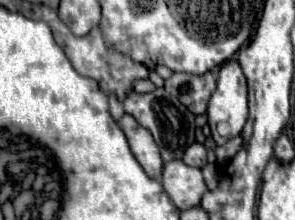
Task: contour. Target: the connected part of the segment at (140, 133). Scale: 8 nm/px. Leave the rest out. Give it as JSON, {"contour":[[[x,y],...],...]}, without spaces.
{"contour":[[[125,114],[119,120],[119,126],[125,132],[125,136],[129,140],[129,148],[133,152],[133,156],[137,158],[137,162],[141,164],[141,168],[145,170],[145,174],[149,178],[159,178],[163,172],[163,162],[157,152],[157,144],[153,140],[153,136],[149,136],[149,130],[141,128],[137,124],[137,120],[133,120],[133,116],[129,116],[129,114]]]}

